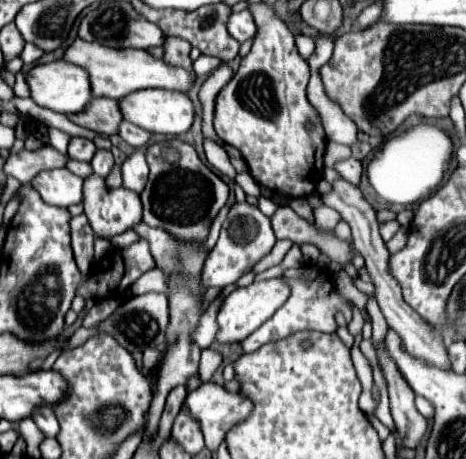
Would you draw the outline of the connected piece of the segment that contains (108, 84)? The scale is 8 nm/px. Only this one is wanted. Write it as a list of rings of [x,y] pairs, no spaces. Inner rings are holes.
[[[77,37],[63,53],[63,59],[67,63],[79,65],[89,73],[89,83],[91,83],[91,93],[93,97],[111,97],[111,99],[121,99],[133,91],[139,89],[173,89],[173,91],[183,91],[187,93],[193,85],[193,79],[185,69],[177,69],[167,65],[163,59],[155,59],[147,51],[141,49],[115,49],[107,47],[95,41],[85,41]]]

